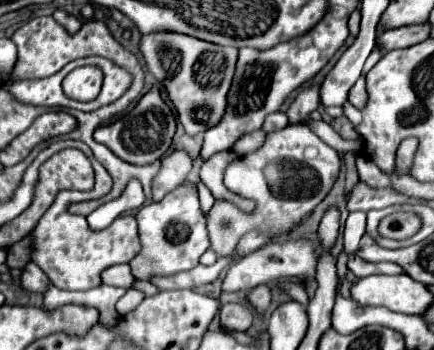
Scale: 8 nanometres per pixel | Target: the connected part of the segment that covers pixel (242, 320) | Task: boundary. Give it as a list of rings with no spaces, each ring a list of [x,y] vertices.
[[[225,304],[221,306],[219,322],[227,332],[247,332],[253,324],[253,312],[245,304]]]

